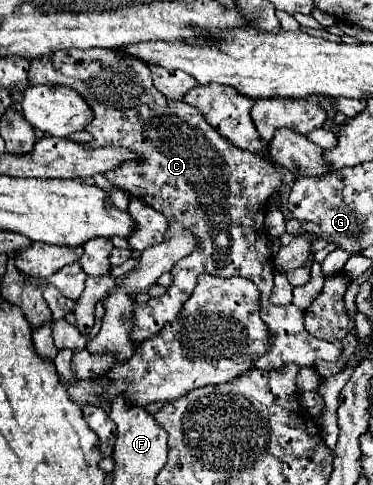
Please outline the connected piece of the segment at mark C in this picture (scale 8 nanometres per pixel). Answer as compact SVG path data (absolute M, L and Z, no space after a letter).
M58 50L50 56L30 60L28 82L32 86L60 84L76 90L94 112L92 122L86 126L92 140L84 146L122 146L138 154L138 160L128 160L128 164L122 164L114 172L104 172L104 176L116 188L122 188L132 198L156 208L168 220L184 224L184 228L196 236L192 254L178 260L170 270L174 282L166 294L146 303L136 302L134 342L156 336L164 324L172 322L182 310L182 304L190 298L196 278L206 272L226 278L242 276L256 282L262 296L262 320L268 324L270 334L270 350L254 362L256 368L274 370L290 362L304 368L314 366L320 358L338 360L342 346L310 336L304 328L302 310L294 304L270 304L274 268L268 236L264 232L264 216L268 198L282 186L272 162L262 160L252 152L244 152L242 148L234 148L230 140L224 140L224 136L204 120L198 108L192 108L184 100L168 100L162 96L152 84L148 64L128 56L124 50Z

